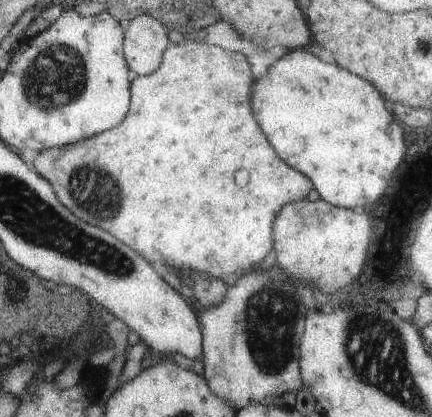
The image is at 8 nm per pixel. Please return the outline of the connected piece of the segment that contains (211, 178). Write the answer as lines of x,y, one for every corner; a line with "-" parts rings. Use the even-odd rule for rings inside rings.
189,42
189,44
173,46
165,52
163,66
155,74
135,78
135,82
131,86
131,92
133,92
131,94
131,112
129,112
127,120
123,122
123,126
109,130
101,136
95,136
91,140
83,140
77,146
73,144
73,146
53,147
51,150
41,151
36,156
35,168
39,175
46,178
52,185
55,184
55,192
59,192
59,200
63,200
63,204
67,204
67,208
71,208
71,212
75,212
81,220
90,225
111,232
113,236
123,240
123,244
135,248
138,253
143,252
143,256
147,256
146,259
150,261
151,265
167,265
175,272
180,268
186,269
188,273
195,272
195,270
209,272
221,280
229,281
231,280
229,276
235,274
237,270
247,270
271,254
271,250
275,246
271,228
273,228
273,222
275,222
279,210
287,202
307,199
314,188
314,182
311,182
305,174
291,168
287,162
283,162
277,156
277,152
273,150
273,146
269,144
267,136
263,134
263,130
259,128
259,124
251,112
251,88
253,88
251,66
242,53
227,52
219,46
211,46
205,42
-
237,172
249,172
251,182
247,186
241,186
237,182

